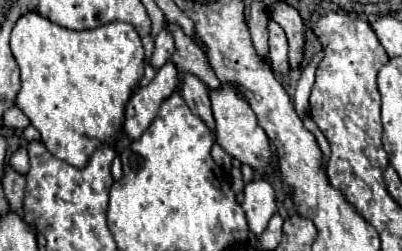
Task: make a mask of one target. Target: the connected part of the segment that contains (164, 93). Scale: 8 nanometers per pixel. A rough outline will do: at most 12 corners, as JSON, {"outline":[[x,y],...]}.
{"outline":[[172,61],[130,97],[124,133],[138,139],[158,115],[162,99],[180,89]]}

